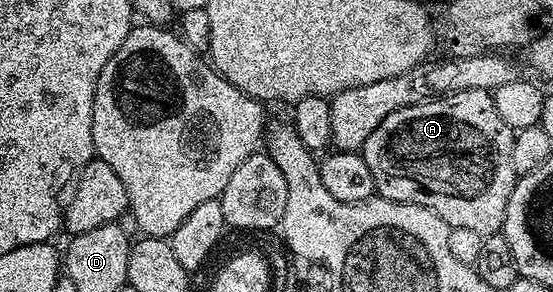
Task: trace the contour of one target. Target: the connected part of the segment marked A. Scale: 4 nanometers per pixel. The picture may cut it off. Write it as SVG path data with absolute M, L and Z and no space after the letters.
M465 89L461 93L445 95L441 99L428 99L426 103L418 103L412 107L397 109L397 113L389 113L389 117L385 117L385 121L381 121L381 125L377 125L377 129L373 129L373 133L369 133L369 137L363 142L361 154L363 163L369 165L369 173L373 173L375 190L382 198L398 203L412 203L413 205L427 207L433 213L437 213L437 217L444 219L448 227L452 229L460 227L463 231L472 231L476 237L482 237L498 235L503 230L505 209L509 205L509 197L513 193L517 178L513 169L514 136L515 132L509 125L505 125L505 121L501 121L501 116L497 114L497 105L492 92L482 91L481 89Z

